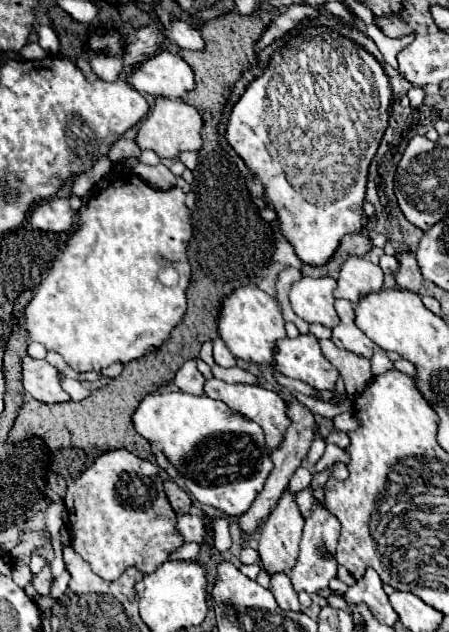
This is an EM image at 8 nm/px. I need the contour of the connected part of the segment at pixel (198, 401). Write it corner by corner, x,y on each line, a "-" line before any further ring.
183,391
175,393
151,393
147,395
133,415
133,423
139,435
149,439
151,443
159,443
167,455
167,459
179,469
181,477
185,479
187,491
203,505
215,507
229,517
239,517
245,513
251,503
255,501
257,493
261,493
271,469
271,449
265,443
265,435
261,425
249,421
241,413
233,413
223,401
211,397
195,397

